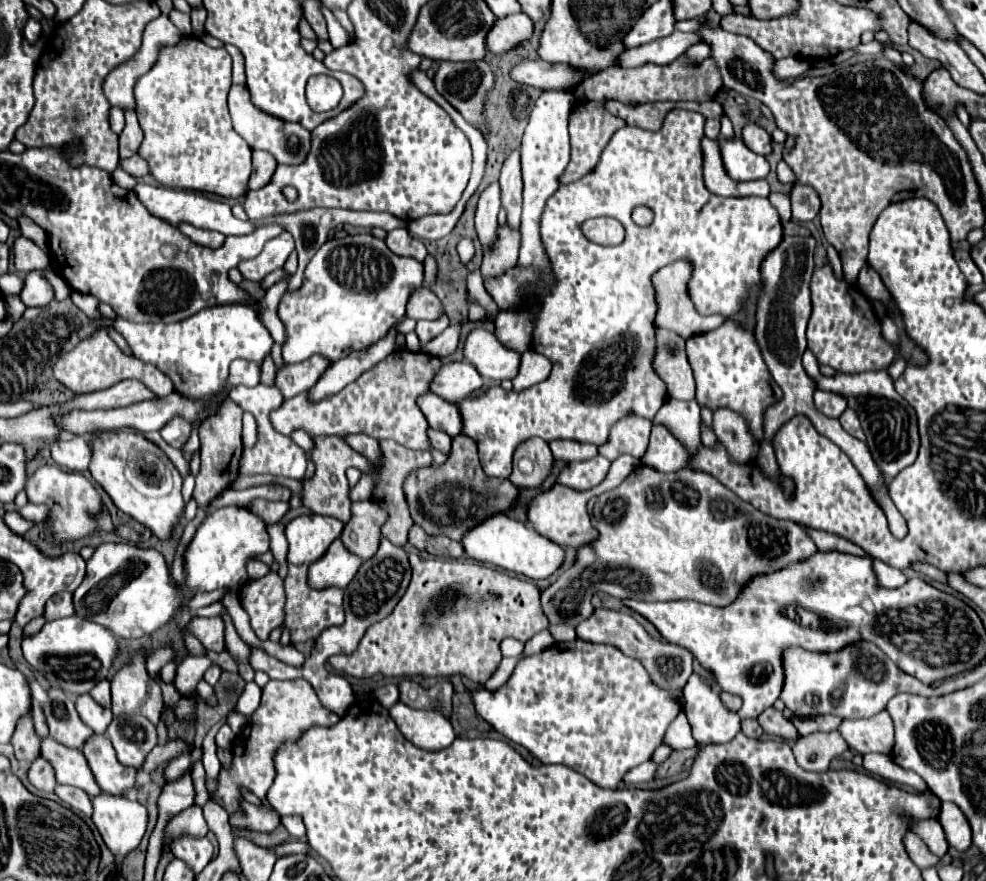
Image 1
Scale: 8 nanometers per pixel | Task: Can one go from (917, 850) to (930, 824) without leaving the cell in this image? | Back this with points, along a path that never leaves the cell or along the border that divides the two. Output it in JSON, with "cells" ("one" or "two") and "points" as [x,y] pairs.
{"cells":"two","points":[[909,831],[912,831],[914,834],[917,834],[928,846],[930,852],[940,857]]}

